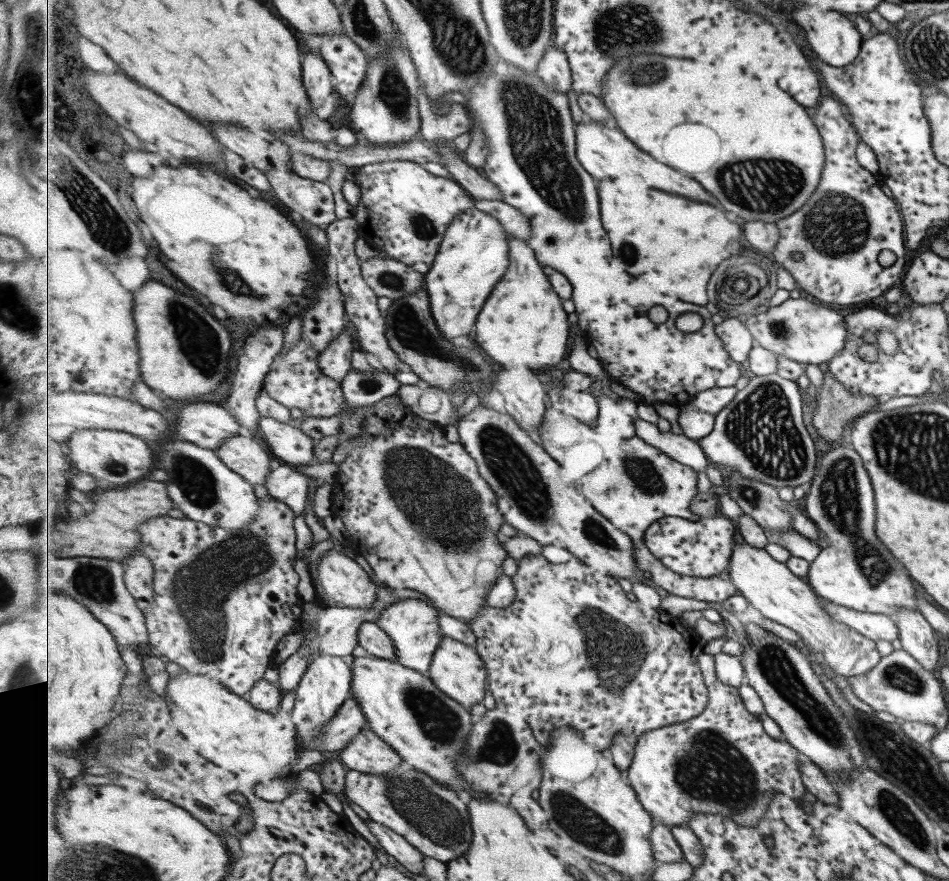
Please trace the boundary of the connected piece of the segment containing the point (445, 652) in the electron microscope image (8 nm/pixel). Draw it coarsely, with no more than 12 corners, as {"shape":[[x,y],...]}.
{"shape":[[445,636],[430,678],[471,710],[485,700],[484,659]]}

